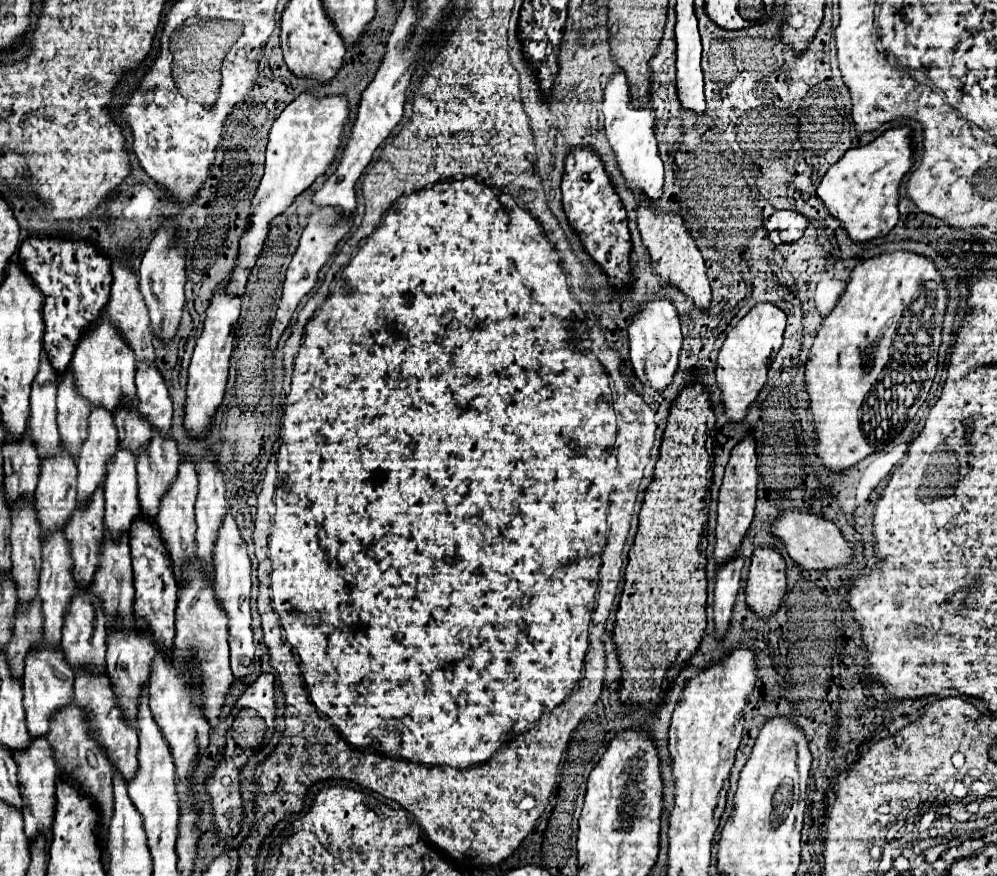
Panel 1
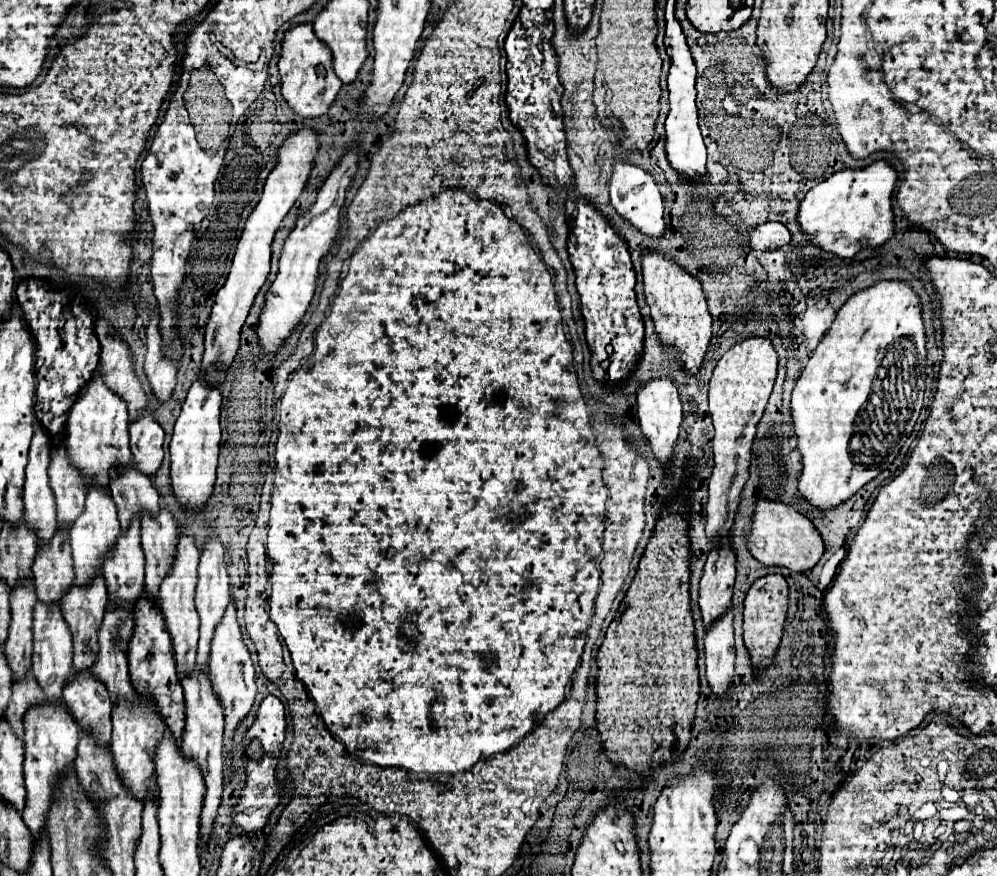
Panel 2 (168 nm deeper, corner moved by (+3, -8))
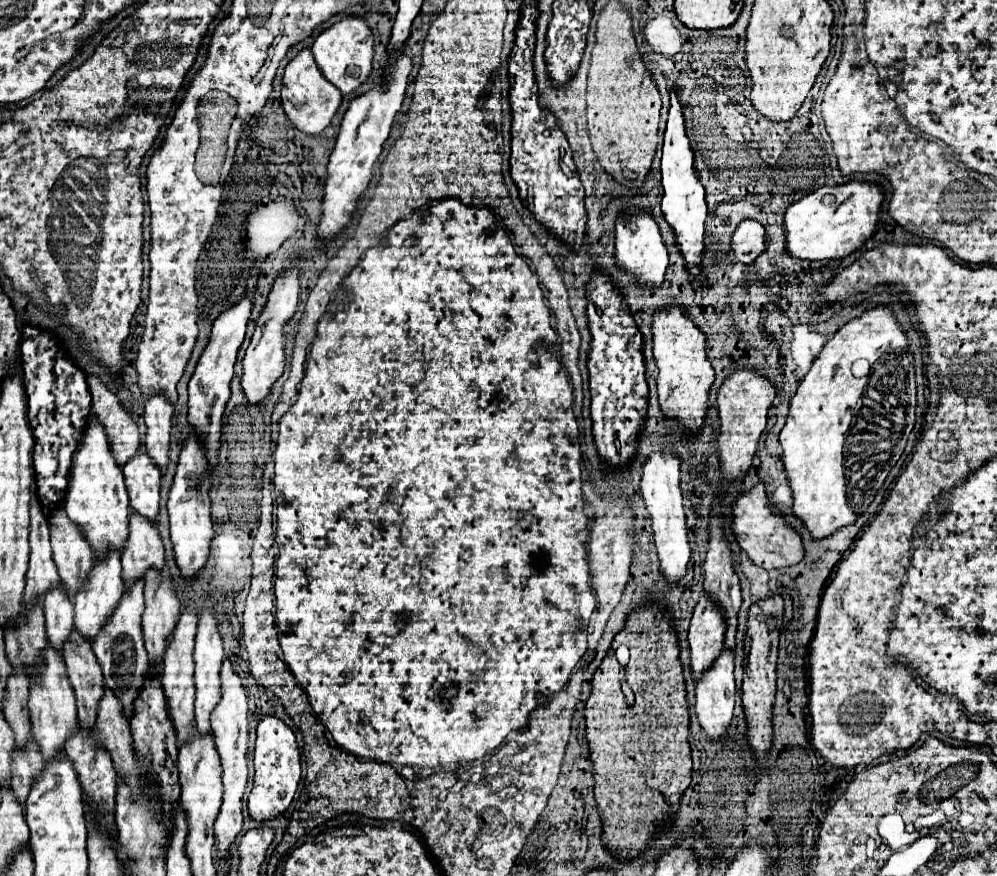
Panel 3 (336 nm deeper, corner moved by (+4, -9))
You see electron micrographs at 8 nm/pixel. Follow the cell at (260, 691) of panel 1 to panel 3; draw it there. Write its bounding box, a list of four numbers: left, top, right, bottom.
[248,714,300,824]

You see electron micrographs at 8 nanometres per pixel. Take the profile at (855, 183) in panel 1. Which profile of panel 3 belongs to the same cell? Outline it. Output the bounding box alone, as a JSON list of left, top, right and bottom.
[784,180,884,260]

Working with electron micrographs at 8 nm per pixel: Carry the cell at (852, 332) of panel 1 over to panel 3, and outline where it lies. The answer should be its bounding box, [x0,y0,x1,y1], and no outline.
[780,304,916,538]

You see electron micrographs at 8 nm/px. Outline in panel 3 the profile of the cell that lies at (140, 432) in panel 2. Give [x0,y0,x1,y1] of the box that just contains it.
[124,448,160,520]

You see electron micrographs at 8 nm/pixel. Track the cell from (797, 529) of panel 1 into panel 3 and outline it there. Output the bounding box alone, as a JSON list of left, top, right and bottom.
[732,484,804,570]

